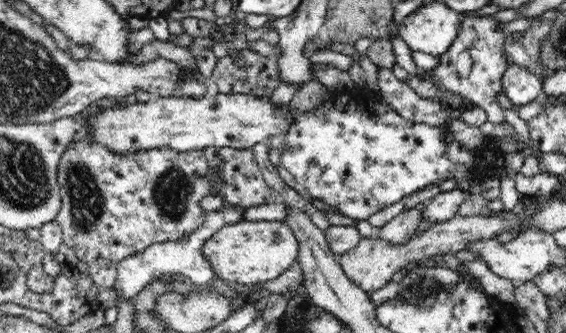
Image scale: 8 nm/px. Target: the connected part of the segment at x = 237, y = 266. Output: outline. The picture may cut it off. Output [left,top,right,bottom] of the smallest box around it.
[202,221,299,285]

